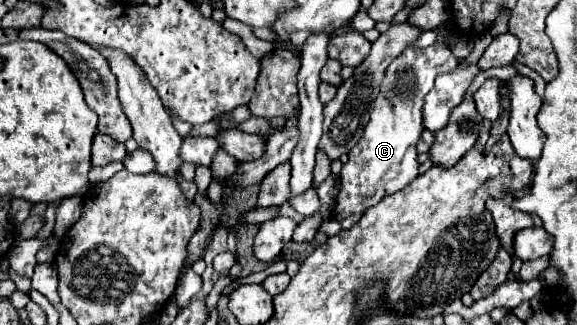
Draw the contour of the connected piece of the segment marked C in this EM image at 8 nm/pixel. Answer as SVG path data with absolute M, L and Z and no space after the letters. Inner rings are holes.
M431 45L425 49L405 49L385 71L381 91L375 99L371 119L365 125L363 137L349 151L349 161L341 169L341 189L335 199L333 215L343 229L353 227L359 217L377 205L385 191L409 185L419 173L417 143L423 133L423 99L433 89L439 73L449 73L457 67L457 57L445 45Z

